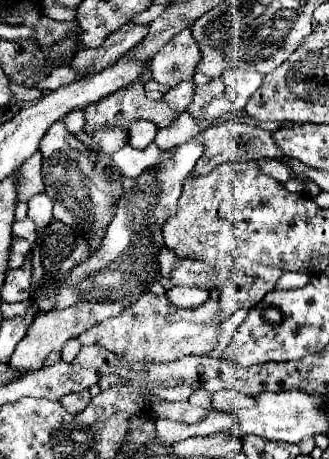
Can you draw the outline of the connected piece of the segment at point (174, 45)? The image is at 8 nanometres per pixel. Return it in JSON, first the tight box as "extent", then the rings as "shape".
{"extent":[150,28,200,86],"shape":[[[186,28],[178,32],[150,62],[152,78],[166,86],[176,86],[184,80],[192,80],[200,62],[200,50]]]}

